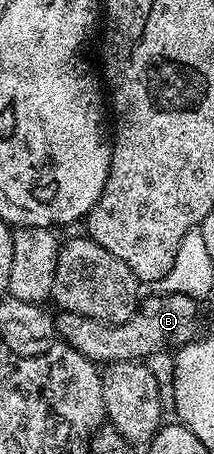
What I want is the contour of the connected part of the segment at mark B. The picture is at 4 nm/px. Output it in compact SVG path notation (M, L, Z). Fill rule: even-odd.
M156 292L153 298L145 297L130 316L117 326L106 326L90 316L60 312L55 315L56 333L82 356L97 364L147 360L151 354L159 354L169 348L184 346L197 337L196 306L185 294ZM172 346L172 347L168 347Z

